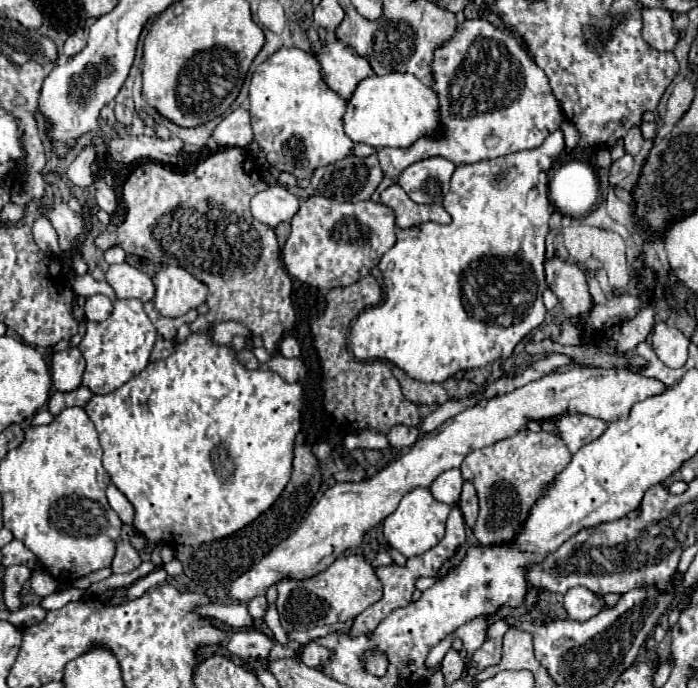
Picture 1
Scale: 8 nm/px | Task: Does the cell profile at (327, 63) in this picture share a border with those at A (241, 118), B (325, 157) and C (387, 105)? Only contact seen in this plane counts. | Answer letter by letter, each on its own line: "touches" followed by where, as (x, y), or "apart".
A: apart
B: touches (324, 79)
C: touches (358, 84)

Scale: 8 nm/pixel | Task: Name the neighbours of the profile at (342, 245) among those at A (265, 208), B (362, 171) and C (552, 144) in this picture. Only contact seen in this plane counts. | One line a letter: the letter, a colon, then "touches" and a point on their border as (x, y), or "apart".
A: touches (297, 210)
B: touches (337, 200)
C: touches (388, 249)

